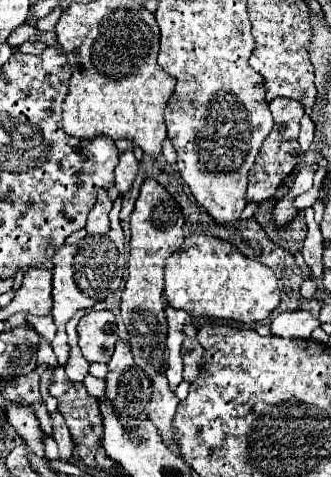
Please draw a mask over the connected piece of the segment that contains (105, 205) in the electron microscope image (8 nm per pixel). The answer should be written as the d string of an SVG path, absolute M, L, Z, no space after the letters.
M100 189L98 191L98 199L90 211L90 217L88 217L88 223L86 223L86 231L90 235L104 235L108 233L110 229L110 219L108 219L108 213L112 209L112 201L110 197L106 195L106 189Z

